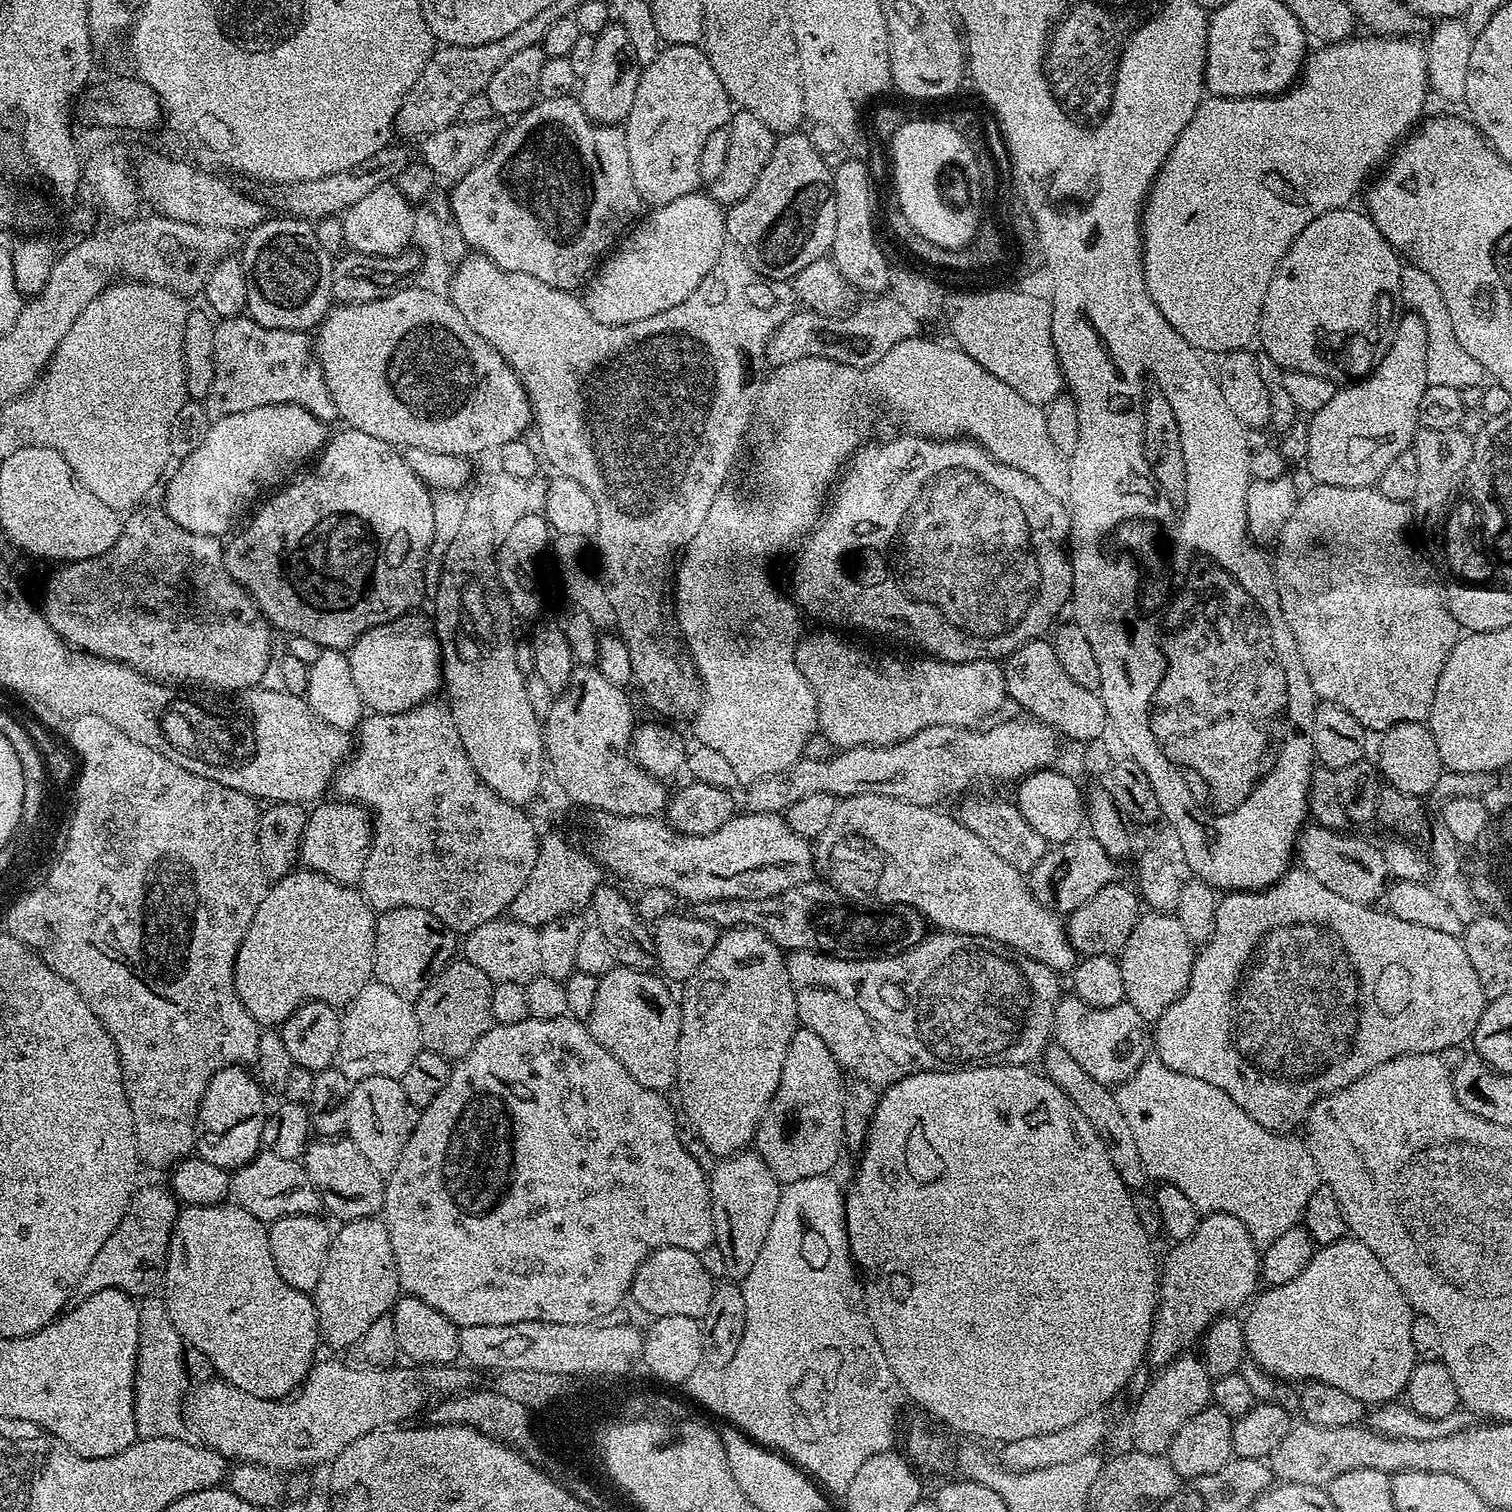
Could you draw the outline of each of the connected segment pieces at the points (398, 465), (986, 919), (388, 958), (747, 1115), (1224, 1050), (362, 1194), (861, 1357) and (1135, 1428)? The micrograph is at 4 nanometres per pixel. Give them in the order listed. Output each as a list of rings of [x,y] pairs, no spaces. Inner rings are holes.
[[[348,428],[343,431],[338,433],[337,436],[335,433],[329,439],[319,455],[315,457],[311,467],[300,474],[305,474],[305,476],[297,475],[291,482],[283,485],[273,495],[277,495],[273,500],[265,499],[251,513],[251,516],[253,515],[252,521],[232,541],[227,541],[224,549],[224,569],[256,601],[256,605],[264,613],[264,618],[269,625],[276,630],[281,628],[284,632],[293,632],[296,636],[305,636],[306,639],[320,644],[316,646],[321,649],[351,649],[352,645],[356,643],[356,639],[364,632],[369,632],[370,629],[376,628],[380,624],[389,624],[392,620],[397,620],[399,616],[409,615],[415,609],[412,607],[425,595],[425,561],[429,558],[429,549],[435,538],[433,493],[428,485],[423,484],[414,474],[414,470],[410,470],[410,466],[404,461],[403,455],[391,444],[380,441],[370,434],[362,434],[357,428]]]
[[[864,792],[861,796],[843,797],[834,810],[834,818],[830,818],[830,826],[836,836],[840,836],[840,832],[864,832],[864,836],[872,836],[876,844],[884,844],[884,848],[888,848],[888,872],[884,872],[884,884],[880,884],[881,901],[908,904],[918,909],[929,925],[945,932],[990,938],[1050,966],[1057,974],[1075,968],[1078,953],[1068,938],[1065,921],[1051,907],[1036,901],[1028,888],[1025,873],[1010,866],[1010,862],[1005,862],[1003,858],[998,858],[998,854],[994,854],[994,850],[990,850],[990,846],[986,846],[978,834],[966,830],[955,815],[948,813],[947,816],[944,812],[936,811],[940,810]]]
[[[391,908],[379,913],[374,934],[372,974],[375,983],[390,986],[394,994],[415,1002],[426,990],[428,981],[453,959],[458,936],[434,914],[417,908]]]
[[[730,928],[721,931],[716,937],[714,950],[706,954],[706,962],[698,966],[698,970],[683,981],[684,993],[679,993],[680,1001],[680,1037],[678,1038],[678,1050],[676,1051],[676,1082],[675,1091],[680,1091],[680,1104],[684,1107],[684,1116],[692,1123],[694,1131],[700,1135],[700,1140],[716,1155],[716,1158],[732,1156],[735,1152],[743,1152],[753,1143],[756,1127],[764,1107],[768,1105],[768,1099],[778,1090],[778,1082],[782,1078],[782,1062],[786,1062],[786,1050],[790,1046],[790,1038],[794,1038],[798,1027],[796,1018],[796,999],[788,973],[788,961],[785,953],[766,934],[762,934],[753,928]]]
[[[1300,866],[1285,872],[1276,883],[1269,888],[1261,888],[1259,892],[1221,895],[1216,906],[1216,925],[1212,937],[1195,953],[1188,988],[1155,1021],[1155,1055],[1170,1070],[1210,1082],[1210,1086],[1218,1086],[1218,1090],[1230,1094],[1230,1098],[1234,1098],[1234,1102],[1238,1102],[1238,1106],[1242,1106],[1242,1110],[1246,1110],[1246,1114],[1250,1114],[1250,1118],[1266,1130],[1288,1134],[1299,1120],[1301,1123],[1302,1117],[1322,1094],[1350,1086],[1359,1076],[1390,1062],[1395,1056],[1409,1056],[1412,1052],[1440,1054],[1443,1048],[1452,1048],[1463,1040],[1464,1043],[1471,1041],[1478,1018],[1482,1018],[1484,1013],[1486,997],[1478,982],[1478,974],[1474,974],[1474,966],[1470,966],[1470,958],[1466,958],[1463,943],[1455,936],[1429,930],[1427,926],[1414,922],[1402,922],[1402,918],[1391,912],[1379,912],[1378,909],[1376,906],[1349,902],[1347,898],[1334,894],[1334,890],[1326,890],[1318,878]]]
[[[316,1138],[309,1143],[308,1147],[304,1149],[302,1163],[306,1174],[310,1174],[310,1182],[320,1192],[320,1202],[325,1209],[329,1208],[334,1215],[337,1216],[337,1221],[347,1222],[349,1220],[357,1220],[358,1218],[366,1218],[367,1216],[379,1217],[384,1206],[384,1180],[379,1174],[371,1168],[370,1162],[366,1162],[366,1157],[362,1154],[362,1150],[358,1150],[358,1146],[354,1146],[354,1142],[347,1138]]]
[[[831,1175],[815,1176],[814,1178],[802,1178],[793,1184],[783,1185],[780,1197],[778,1198],[778,1210],[774,1210],[774,1222],[770,1222],[770,1234],[766,1234],[766,1246],[762,1246],[762,1254],[758,1254],[758,1262],[754,1262],[754,1270],[750,1270],[750,1274],[742,1282],[744,1297],[746,1298],[746,1330],[742,1330],[742,1342],[738,1345],[738,1354],[734,1354],[734,1358],[722,1369],[722,1376],[724,1376],[722,1396],[724,1392],[724,1412],[729,1416],[727,1419],[733,1425],[736,1425],[747,1438],[755,1441],[759,1445],[763,1445],[767,1449],[775,1450],[783,1457],[787,1457],[797,1468],[807,1473],[812,1480],[823,1485],[829,1493],[836,1492],[836,1494],[843,1494],[850,1486],[850,1481],[854,1479],[854,1474],[858,1474],[858,1470],[862,1467],[862,1462],[866,1462],[866,1458],[870,1458],[879,1452],[889,1451],[895,1445],[892,1443],[896,1440],[896,1419],[900,1416],[902,1393],[900,1391],[900,1384],[894,1378],[894,1370],[890,1370],[890,1362],[886,1362],[886,1354],[882,1354],[882,1346],[878,1346],[878,1338],[872,1329],[872,1320],[868,1317],[868,1302],[864,1285],[861,1277],[858,1275],[857,1265],[852,1259],[852,1249],[848,1247],[848,1222],[844,1216],[844,1197],[846,1192],[843,1187],[840,1189],[832,1179],[833,1177]]]
[[[1185,1354],[1174,1362],[1163,1365],[1160,1372],[1148,1384],[1148,1389],[1136,1400],[1132,1408],[1132,1421],[1128,1432],[1132,1435],[1131,1447],[1142,1454],[1162,1456],[1167,1453],[1174,1434],[1194,1418],[1203,1408],[1212,1404],[1214,1380],[1207,1372],[1207,1366],[1199,1355]]]

